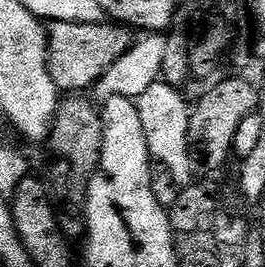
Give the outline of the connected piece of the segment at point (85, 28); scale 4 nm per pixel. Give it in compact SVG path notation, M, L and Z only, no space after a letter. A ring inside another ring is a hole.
M52 21L47 27L49 41L49 72L58 92L85 93L127 53L131 45L130 32L113 21L99 23L76 23L75 21Z

